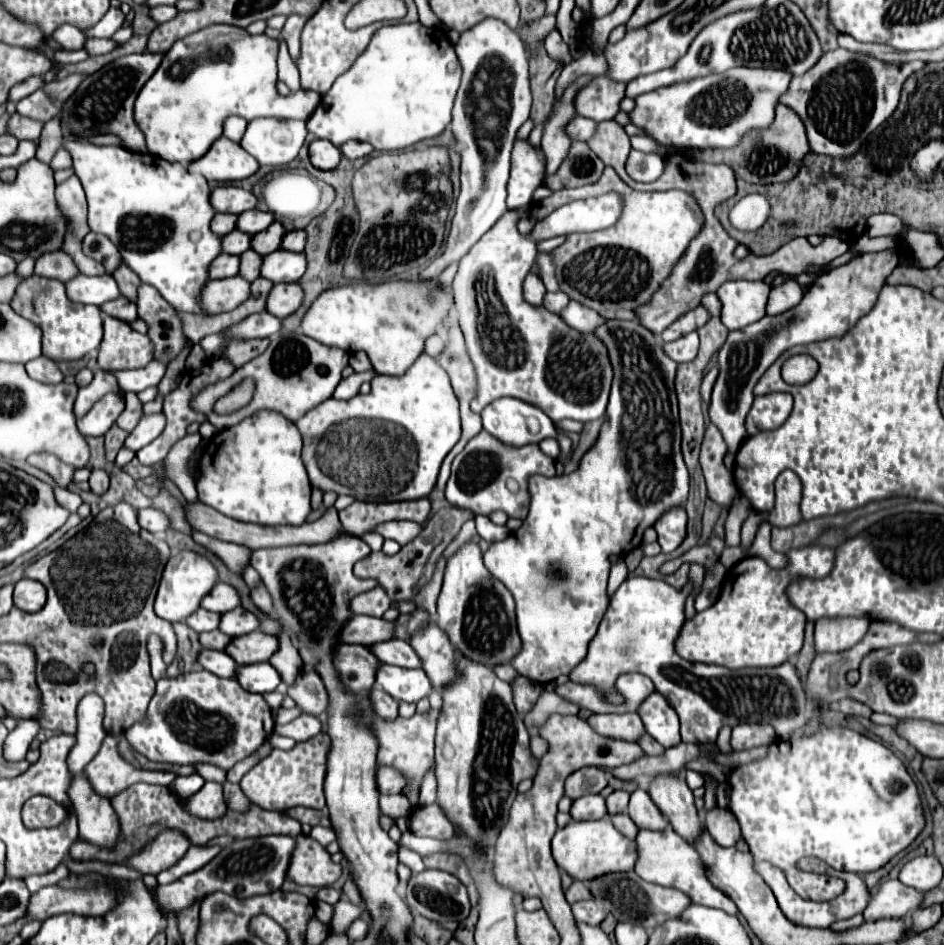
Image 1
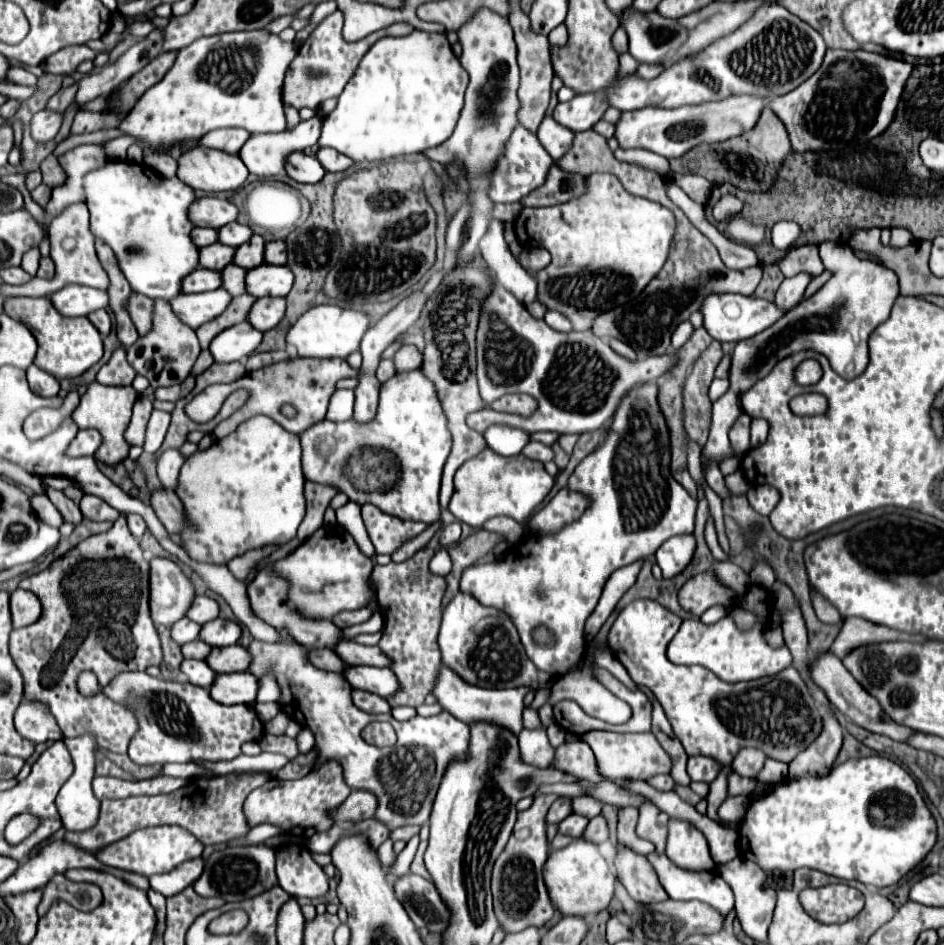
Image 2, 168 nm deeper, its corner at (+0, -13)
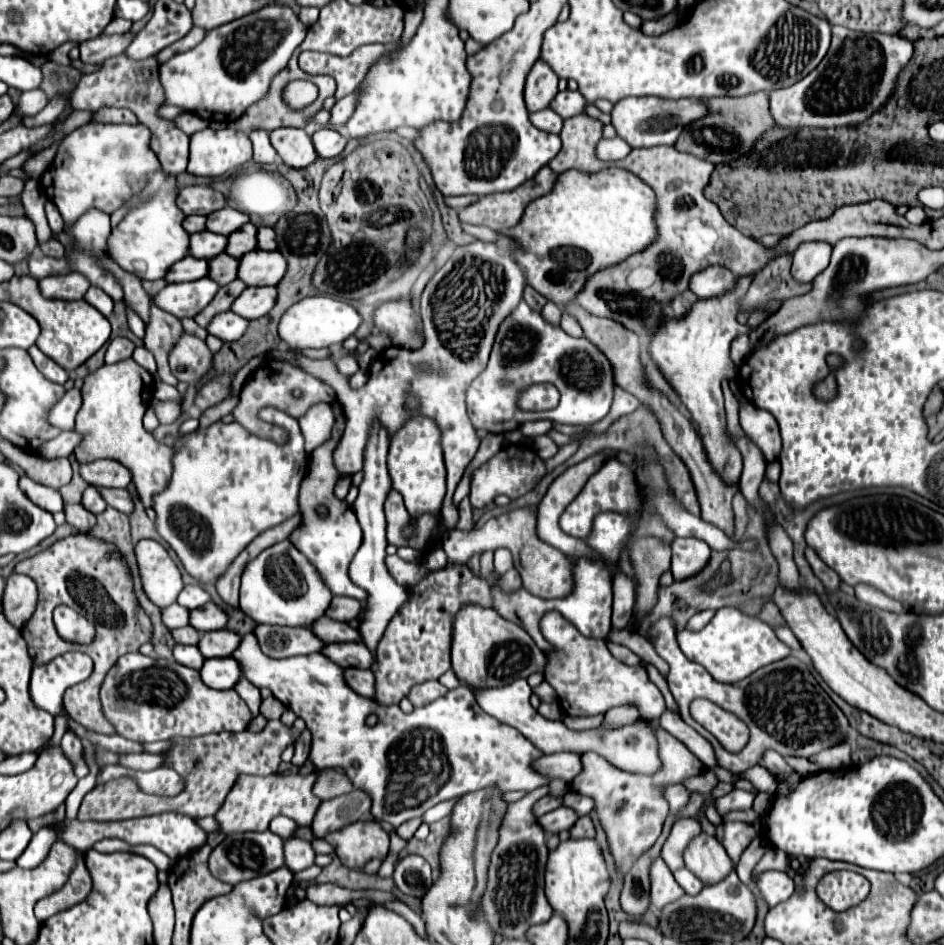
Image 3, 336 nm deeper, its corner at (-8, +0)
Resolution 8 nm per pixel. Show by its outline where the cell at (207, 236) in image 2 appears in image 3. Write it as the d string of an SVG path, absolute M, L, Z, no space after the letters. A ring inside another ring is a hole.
M188 215L182 225L186 227L186 231L198 233L198 231L204 231L206 229L206 217L204 215Z

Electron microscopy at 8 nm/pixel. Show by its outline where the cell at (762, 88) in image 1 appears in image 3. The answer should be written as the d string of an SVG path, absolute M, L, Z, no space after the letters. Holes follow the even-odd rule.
M626 97L612 109L612 125L630 147L674 145L686 125L710 115L702 101L694 99L662 99L662 97Z

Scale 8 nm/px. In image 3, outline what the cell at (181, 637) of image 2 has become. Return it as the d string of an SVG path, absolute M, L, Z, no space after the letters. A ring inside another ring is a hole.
M178 603L166 607L162 611L162 621L166 623L166 627L170 629L178 629L178 627L186 627L190 623L190 609L180 607Z

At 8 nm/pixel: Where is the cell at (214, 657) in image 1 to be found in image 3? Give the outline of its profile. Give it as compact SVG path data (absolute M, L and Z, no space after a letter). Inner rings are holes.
M176 645L174 647L174 659L180 661L182 665L186 667L192 667L192 669L198 669L204 665L204 655L198 651L198 647L182 647L182 645Z

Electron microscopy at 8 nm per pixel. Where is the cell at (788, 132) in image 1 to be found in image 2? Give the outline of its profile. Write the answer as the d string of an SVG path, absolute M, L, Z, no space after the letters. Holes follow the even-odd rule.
M766 106L750 132L724 140L720 144L700 144L680 158L670 160L670 168L676 174L700 174L710 182L730 182L746 192L764 192L774 184L778 164L792 152L788 132L784 124Z

